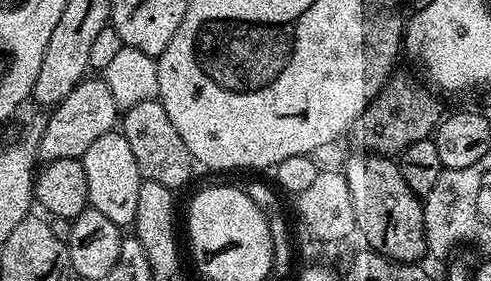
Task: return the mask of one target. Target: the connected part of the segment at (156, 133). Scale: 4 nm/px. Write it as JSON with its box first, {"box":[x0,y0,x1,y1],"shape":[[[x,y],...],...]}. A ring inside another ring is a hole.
{"box":[122,98,194,192],"shape":[[[151,98],[142,100],[142,104],[127,107],[122,114],[122,132],[134,152],[134,160],[138,160],[141,175],[147,181],[157,182],[176,192],[179,186],[191,180],[194,159],[186,144],[182,144],[182,136],[178,136],[170,116],[166,116],[166,108],[162,108],[159,100]]]}

